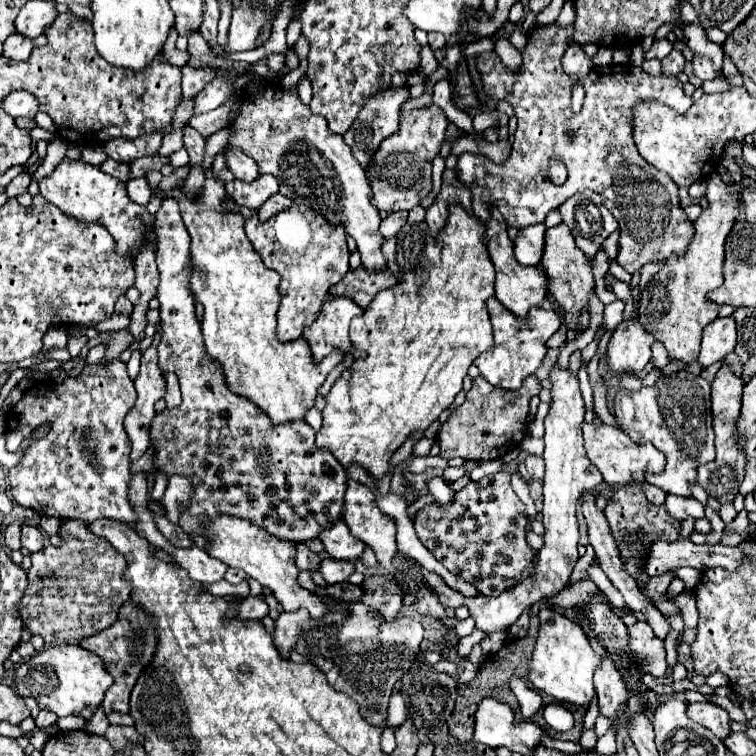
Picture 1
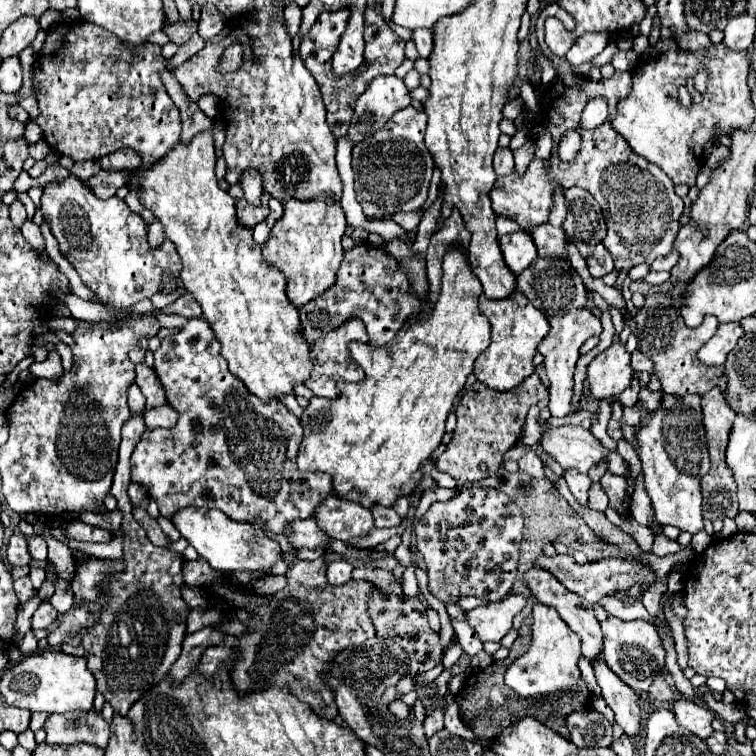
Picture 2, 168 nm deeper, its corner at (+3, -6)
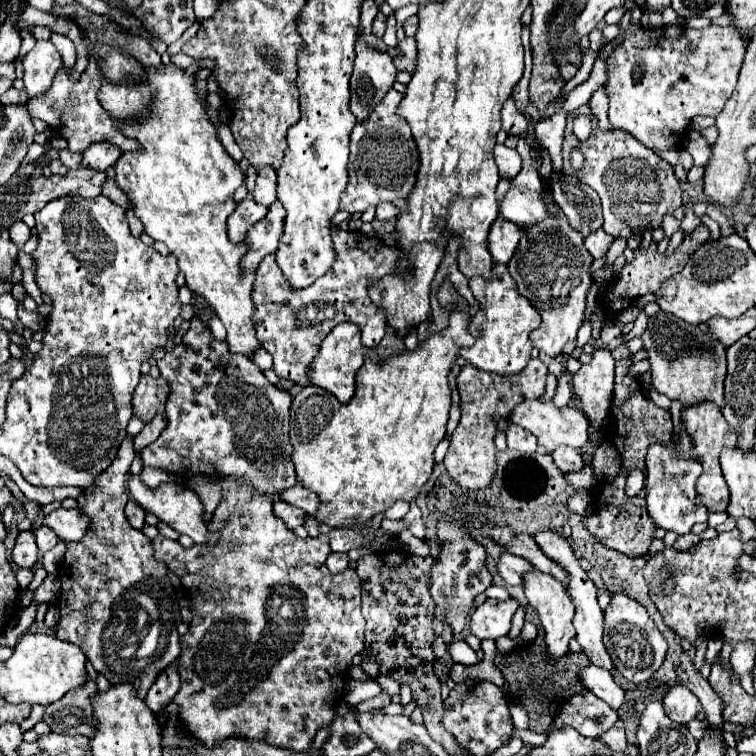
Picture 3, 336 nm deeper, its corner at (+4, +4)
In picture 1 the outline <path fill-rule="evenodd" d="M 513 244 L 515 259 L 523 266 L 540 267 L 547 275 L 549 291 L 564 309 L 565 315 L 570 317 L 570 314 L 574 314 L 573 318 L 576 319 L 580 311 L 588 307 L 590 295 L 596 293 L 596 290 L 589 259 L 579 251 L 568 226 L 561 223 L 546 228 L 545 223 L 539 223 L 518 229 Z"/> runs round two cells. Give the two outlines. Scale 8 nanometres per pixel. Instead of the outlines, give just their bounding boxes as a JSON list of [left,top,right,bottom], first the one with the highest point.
[[513,223,546,267],[540,223,596,319]]

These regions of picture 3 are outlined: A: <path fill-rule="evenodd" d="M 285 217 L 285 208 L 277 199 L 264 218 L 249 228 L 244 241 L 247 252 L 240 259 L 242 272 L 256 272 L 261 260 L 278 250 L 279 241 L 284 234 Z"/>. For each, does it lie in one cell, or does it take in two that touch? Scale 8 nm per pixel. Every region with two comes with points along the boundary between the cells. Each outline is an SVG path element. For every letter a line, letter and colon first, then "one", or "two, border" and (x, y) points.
A: one

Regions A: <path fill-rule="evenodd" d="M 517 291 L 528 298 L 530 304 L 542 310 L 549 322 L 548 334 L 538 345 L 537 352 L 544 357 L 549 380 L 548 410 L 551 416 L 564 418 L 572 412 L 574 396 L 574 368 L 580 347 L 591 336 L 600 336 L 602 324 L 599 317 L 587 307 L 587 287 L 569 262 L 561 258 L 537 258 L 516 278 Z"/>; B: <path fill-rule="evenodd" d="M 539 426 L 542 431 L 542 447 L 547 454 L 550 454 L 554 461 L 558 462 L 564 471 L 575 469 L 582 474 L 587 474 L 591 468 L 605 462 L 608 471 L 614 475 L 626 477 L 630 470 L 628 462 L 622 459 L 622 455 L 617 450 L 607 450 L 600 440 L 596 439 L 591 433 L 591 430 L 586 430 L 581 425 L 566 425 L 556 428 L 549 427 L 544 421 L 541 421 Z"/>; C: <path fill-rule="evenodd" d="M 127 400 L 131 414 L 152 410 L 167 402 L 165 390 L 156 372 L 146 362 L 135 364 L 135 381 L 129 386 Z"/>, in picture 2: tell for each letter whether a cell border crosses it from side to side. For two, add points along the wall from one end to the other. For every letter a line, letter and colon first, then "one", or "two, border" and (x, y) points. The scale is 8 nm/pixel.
A: one
B: one
C: two, border (135, 381), (144, 398), (145, 409)

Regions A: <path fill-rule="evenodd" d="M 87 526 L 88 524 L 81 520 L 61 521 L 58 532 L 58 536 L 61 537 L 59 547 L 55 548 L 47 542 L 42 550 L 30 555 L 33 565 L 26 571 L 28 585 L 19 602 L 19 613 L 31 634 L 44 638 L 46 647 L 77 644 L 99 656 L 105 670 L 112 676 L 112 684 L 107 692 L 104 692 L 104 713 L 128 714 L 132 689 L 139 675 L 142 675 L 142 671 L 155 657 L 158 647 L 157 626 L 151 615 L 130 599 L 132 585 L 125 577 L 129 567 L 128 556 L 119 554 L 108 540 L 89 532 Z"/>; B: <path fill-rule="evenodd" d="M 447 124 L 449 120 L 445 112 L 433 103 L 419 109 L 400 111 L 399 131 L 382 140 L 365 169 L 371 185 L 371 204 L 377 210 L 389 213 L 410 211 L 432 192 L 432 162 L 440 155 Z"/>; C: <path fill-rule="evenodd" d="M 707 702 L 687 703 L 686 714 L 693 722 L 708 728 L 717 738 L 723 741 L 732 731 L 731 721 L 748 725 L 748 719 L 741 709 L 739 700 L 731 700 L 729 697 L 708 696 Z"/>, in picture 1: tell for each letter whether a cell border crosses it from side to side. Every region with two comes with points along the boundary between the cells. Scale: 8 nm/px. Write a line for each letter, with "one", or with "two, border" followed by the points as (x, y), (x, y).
A: two, border (129, 599), (118, 609), (117, 617), (110, 625), (92, 635), (84, 636), (78, 644)
B: one
C: two, border (709, 701), (721, 707), (731, 720)

